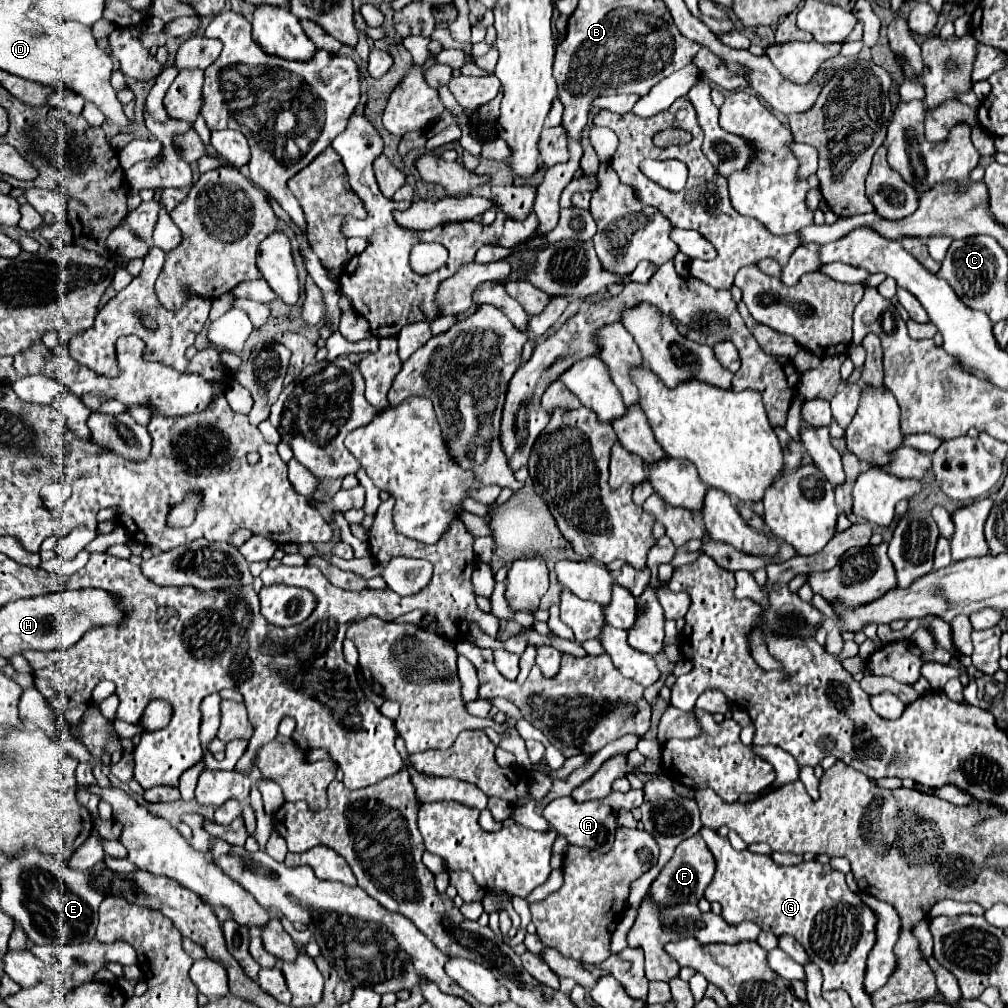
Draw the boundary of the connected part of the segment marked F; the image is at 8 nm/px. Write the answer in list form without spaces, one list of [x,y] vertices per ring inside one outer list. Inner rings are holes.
[[[695,834],[681,842],[675,850],[675,856],[661,868],[659,876],[653,880],[653,884],[647,890],[647,898],[657,906],[677,906],[681,902],[697,904],[705,896],[705,888],[713,880],[715,874],[715,858],[705,846],[701,834]]]

